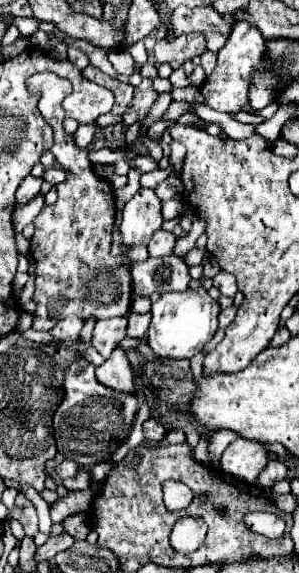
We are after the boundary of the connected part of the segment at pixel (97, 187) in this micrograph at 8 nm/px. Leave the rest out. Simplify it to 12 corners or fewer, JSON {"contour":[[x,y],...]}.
{"contour":[[29,79],[67,179],[35,217],[35,331],[125,317],[113,187],[63,129],[69,79]]}

